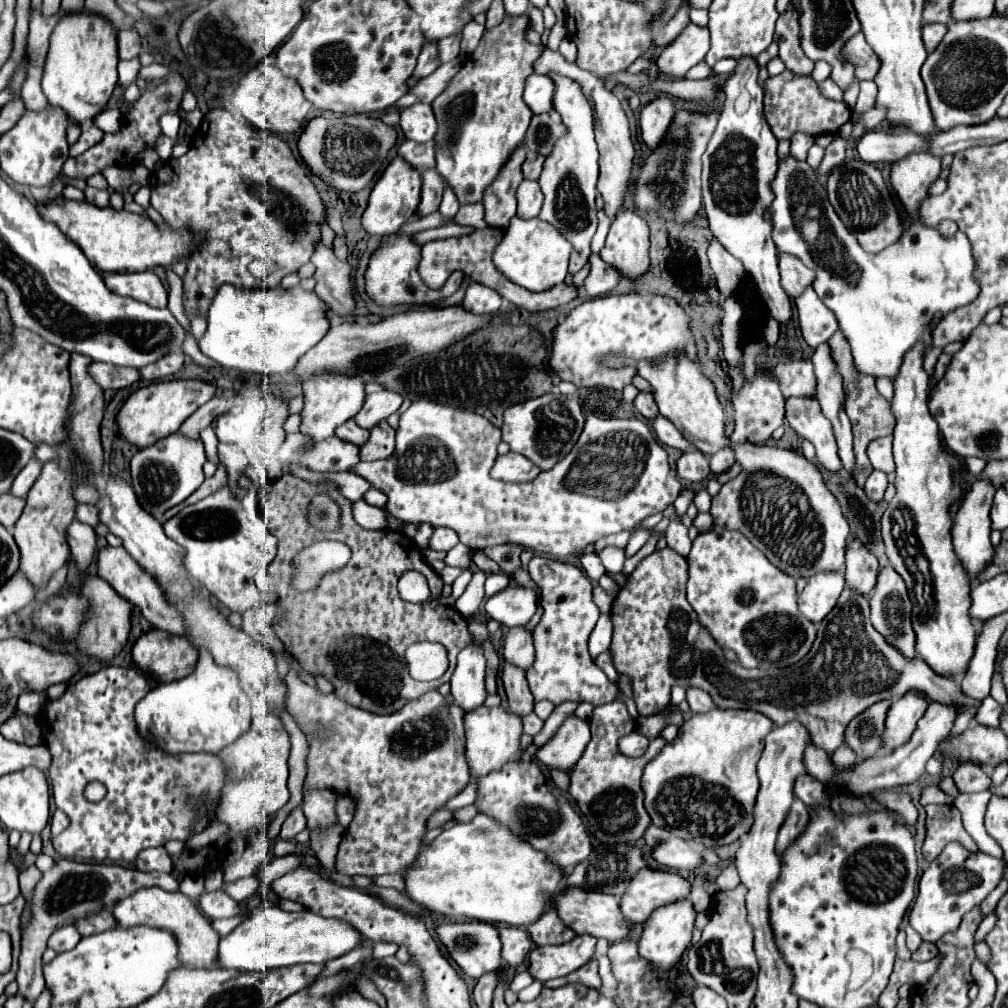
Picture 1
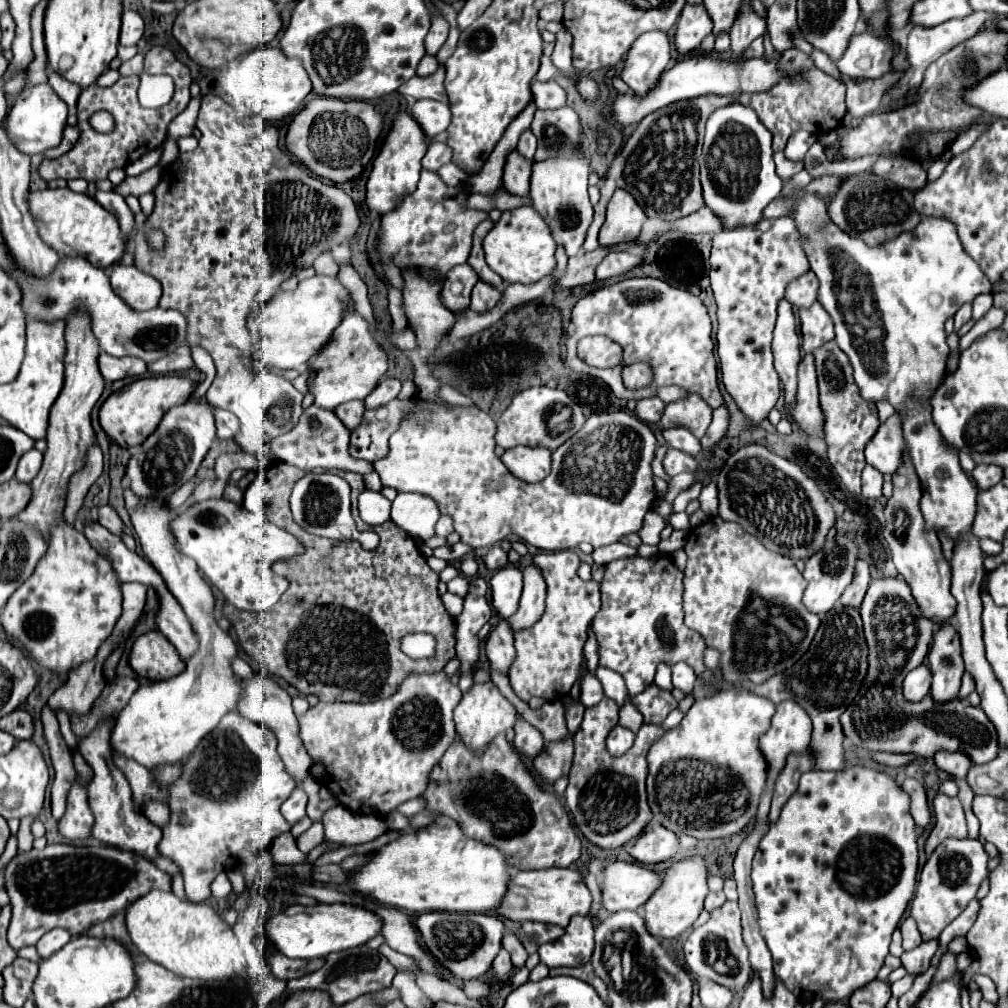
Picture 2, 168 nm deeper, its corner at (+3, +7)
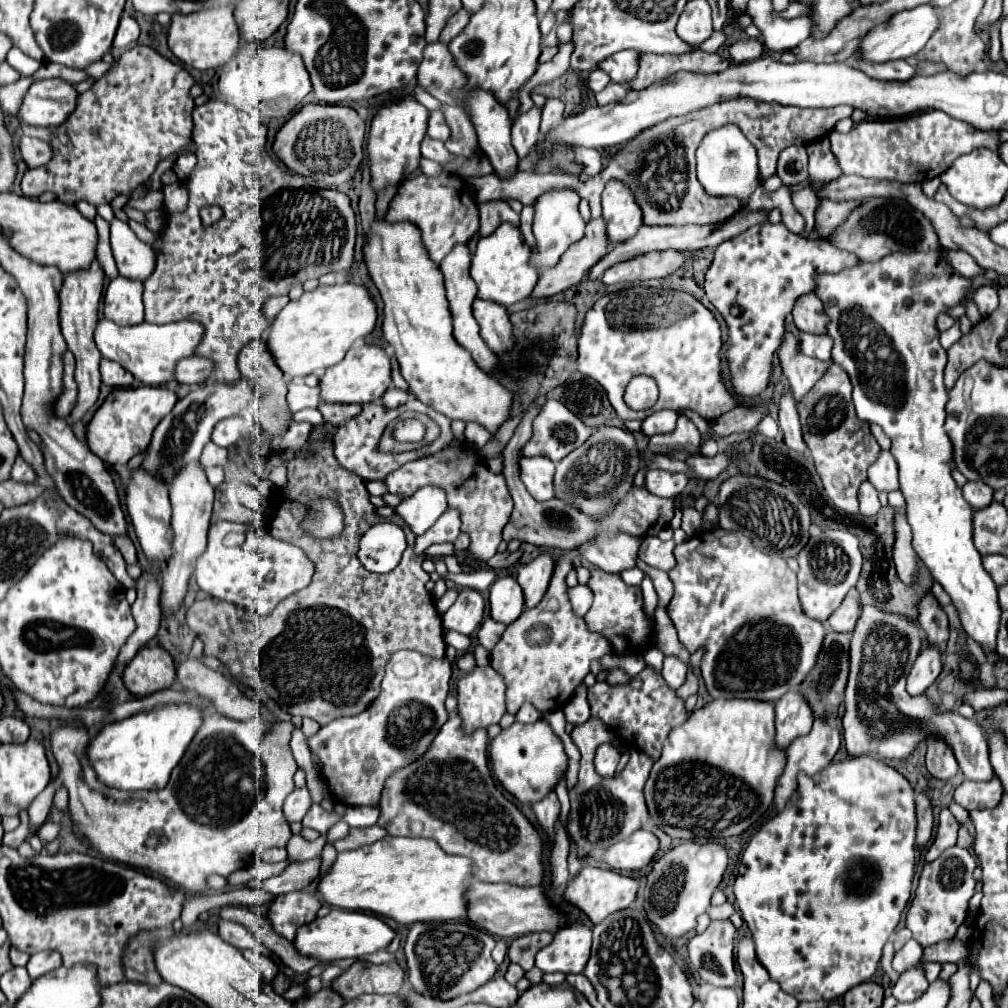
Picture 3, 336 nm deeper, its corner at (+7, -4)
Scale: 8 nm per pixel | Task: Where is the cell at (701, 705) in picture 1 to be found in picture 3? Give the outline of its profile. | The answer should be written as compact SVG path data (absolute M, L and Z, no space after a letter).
M666 656L664 658L664 668L662 668L662 678L666 680L666 684L672 690L678 690L684 682L686 682L686 674L688 674L688 666L674 658L674 656Z

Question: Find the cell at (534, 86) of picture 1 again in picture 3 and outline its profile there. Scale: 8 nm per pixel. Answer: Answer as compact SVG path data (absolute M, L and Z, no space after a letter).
M548 98L542 106L542 124L540 134L548 134L564 118L564 104L558 98Z

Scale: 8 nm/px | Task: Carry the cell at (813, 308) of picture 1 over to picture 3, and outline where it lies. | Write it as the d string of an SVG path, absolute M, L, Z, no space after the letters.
M800 332L800 350L806 356L830 362L830 352L832 352L834 340L828 334L806 334Z

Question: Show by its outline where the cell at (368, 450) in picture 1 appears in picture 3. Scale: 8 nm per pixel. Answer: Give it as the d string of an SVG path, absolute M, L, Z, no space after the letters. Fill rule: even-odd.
M412 396L404 406L394 408L394 410L386 410L380 402L370 402L370 404L364 406L364 410L362 410L356 418L352 418L350 422L342 424L342 426L336 430L336 434L334 434L334 456L338 458L338 462L340 462L342 468L358 474L358 476L364 478L364 480L384 480L392 470L400 468L402 464L406 464L406 462L410 462L410 460L416 460L416 458L420 458L420 456L436 454L438 450L442 450L444 446L450 444L450 438L452 438L452 436L454 436L454 434L452 434L452 428L450 428L450 418L444 418L440 412L436 412L436 410L432 410L430 406L422 404L422 402L420 402L418 398L414 398L414 396ZM406 410L416 410L416 412L428 414L428 416L440 426L440 438L436 438L434 442L422 446L420 450L382 452L378 444L380 444L380 438L382 438L388 422L392 422L396 416L400 416L400 414L406 412Z

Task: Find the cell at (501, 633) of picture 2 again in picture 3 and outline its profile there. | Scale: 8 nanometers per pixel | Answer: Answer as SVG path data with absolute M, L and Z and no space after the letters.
M486 618L482 622L482 628L478 630L478 642L480 642L480 646L484 646L490 652L498 644L498 638L502 638L504 628L506 628L504 624L498 624L492 618Z

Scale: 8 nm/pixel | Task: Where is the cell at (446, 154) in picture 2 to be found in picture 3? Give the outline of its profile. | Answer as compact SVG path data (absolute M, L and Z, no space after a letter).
M428 136L422 142L422 156L428 158L428 160L434 160L438 164L448 164L448 162L454 162L456 160L456 156L446 150L444 142L434 140L434 138L428 138Z

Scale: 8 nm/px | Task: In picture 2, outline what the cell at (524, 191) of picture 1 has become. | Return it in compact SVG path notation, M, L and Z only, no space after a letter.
M516 149L508 153L506 163L504 163L504 175L502 175L502 185L514 193L514 195L528 195L530 189L530 171L532 171L532 161L524 159Z

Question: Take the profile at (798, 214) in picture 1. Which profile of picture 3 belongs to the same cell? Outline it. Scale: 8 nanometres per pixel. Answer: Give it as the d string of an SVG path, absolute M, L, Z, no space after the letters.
M944 248L930 250L930 254L888 254L874 264L858 262L856 266L840 270L838 274L816 274L814 280L814 294L822 300L822 304L826 306L826 316L830 318L830 322L826 324L826 332L834 338L832 360L842 366L852 380L852 400L856 406L856 414L864 422L878 424L892 440L890 452L896 458L900 470L900 490L906 498L906 516L914 538L912 548L918 558L928 566L934 580L938 580L950 594L966 634L980 644L990 660L994 660L1002 608L998 606L998 588L990 574L982 568L980 554L972 540L974 510L964 500L962 488L958 488L952 478L952 442L944 432L944 406L948 402L948 392L942 382L942 372L946 366L946 350L938 342L940 332L936 328L936 320L940 314L948 314L950 308L964 304L970 298L974 290L972 280L964 278L948 262Z

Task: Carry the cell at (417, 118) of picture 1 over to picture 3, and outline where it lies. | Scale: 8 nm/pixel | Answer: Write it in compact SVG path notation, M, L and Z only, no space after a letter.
M430 112L430 118L428 118L428 136L436 138L436 140L442 140L442 142L448 140L450 128L446 126L442 112Z

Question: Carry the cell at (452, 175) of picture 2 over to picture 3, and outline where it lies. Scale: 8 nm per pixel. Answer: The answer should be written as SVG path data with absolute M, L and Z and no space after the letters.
M422 158L422 162L420 162L420 168L422 168L422 172L424 172L426 176L432 176L432 178L446 174L446 170L442 170L442 166L440 166L440 164L436 164L436 162L430 162L430 160L426 160L426 158Z

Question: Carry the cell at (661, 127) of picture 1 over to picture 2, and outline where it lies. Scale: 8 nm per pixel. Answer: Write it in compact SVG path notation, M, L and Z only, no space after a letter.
M652 31L640 35L624 57L624 67L620 71L620 79L632 91L646 91L656 81L658 75L670 63L670 43L668 35L662 31Z

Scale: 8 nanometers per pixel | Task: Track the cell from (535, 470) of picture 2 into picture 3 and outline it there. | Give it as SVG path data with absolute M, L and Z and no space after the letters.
M534 456L534 458L520 458L518 464L520 464L520 480L528 488L528 492L536 500L550 500L554 462L550 462L550 458Z

